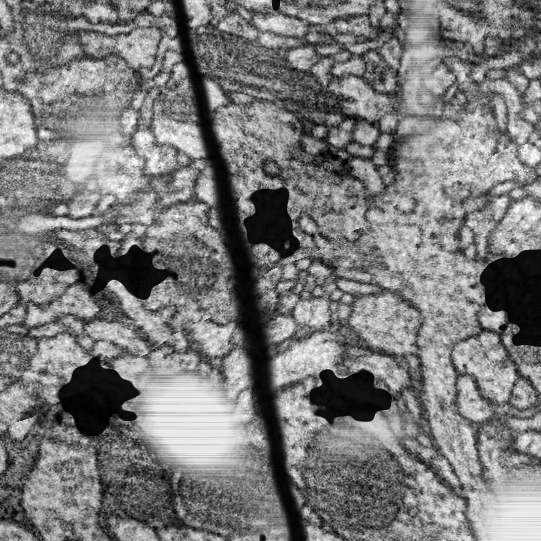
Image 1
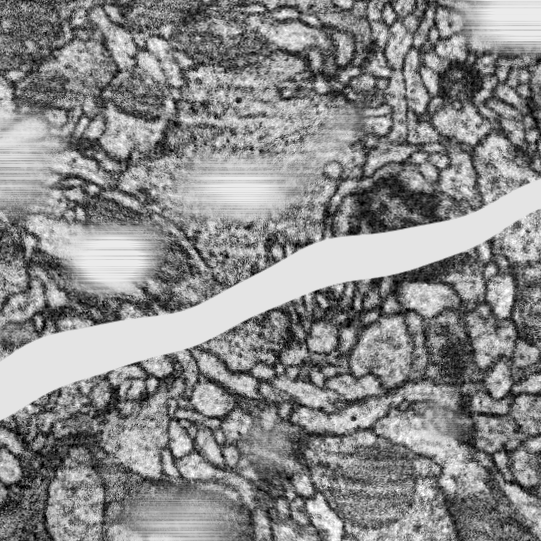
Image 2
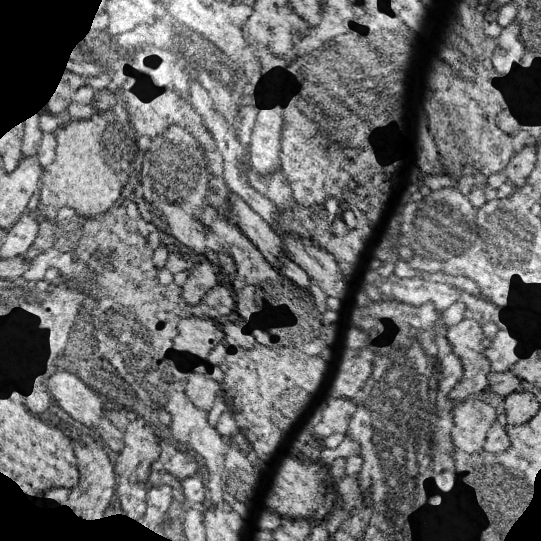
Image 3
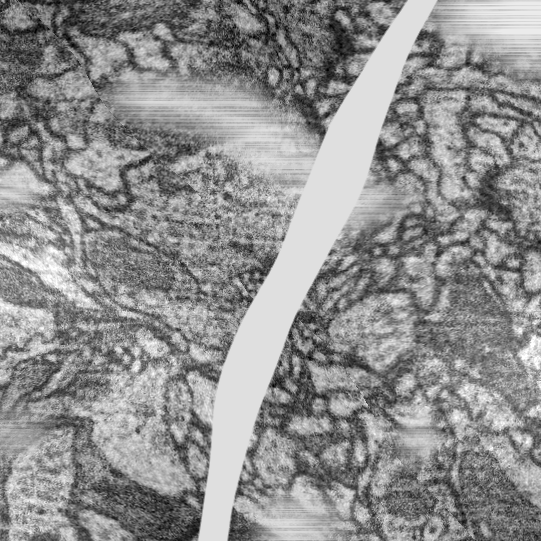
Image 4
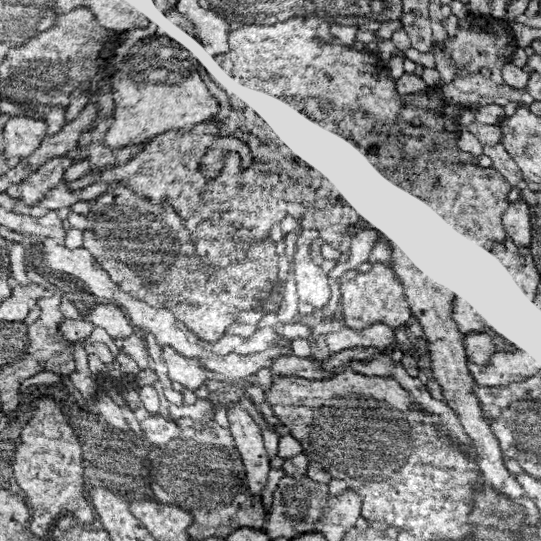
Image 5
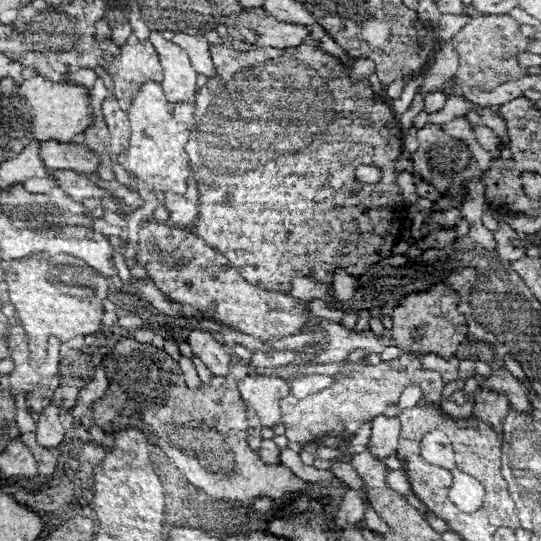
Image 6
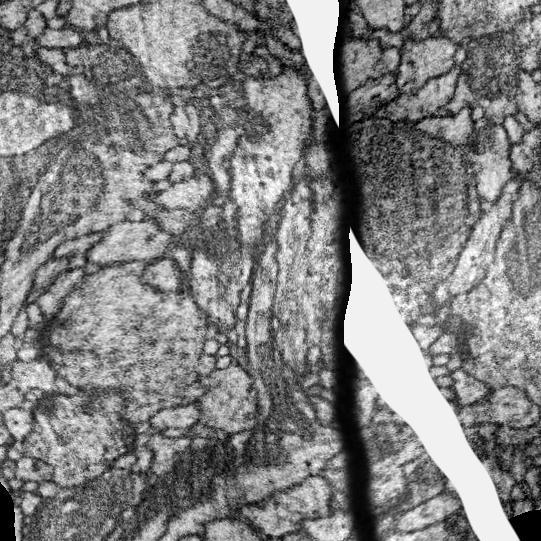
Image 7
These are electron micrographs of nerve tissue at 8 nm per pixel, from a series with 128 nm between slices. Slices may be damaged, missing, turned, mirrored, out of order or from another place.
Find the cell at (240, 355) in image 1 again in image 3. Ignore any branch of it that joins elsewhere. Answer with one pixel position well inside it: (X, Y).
(199, 333)

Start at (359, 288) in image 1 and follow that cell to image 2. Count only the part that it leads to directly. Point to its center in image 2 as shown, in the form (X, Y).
(425, 296)

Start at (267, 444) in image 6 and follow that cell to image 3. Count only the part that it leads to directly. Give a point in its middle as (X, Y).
(201, 388)

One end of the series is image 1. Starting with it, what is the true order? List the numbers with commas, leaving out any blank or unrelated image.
1, 5, 2, 4, 6, 7, 3

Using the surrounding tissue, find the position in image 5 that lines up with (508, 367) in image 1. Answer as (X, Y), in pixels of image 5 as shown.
(530, 278)

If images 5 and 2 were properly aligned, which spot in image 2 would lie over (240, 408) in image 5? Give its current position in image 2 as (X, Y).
(253, 440)

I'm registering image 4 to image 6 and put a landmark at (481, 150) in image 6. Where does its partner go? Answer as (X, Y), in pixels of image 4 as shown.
(471, 156)

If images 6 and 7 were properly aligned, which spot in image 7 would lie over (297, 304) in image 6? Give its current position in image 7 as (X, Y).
(254, 272)

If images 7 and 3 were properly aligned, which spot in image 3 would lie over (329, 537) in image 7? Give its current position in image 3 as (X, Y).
(504, 356)

